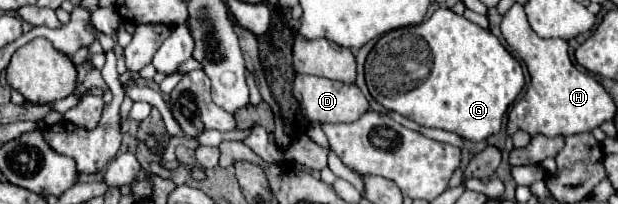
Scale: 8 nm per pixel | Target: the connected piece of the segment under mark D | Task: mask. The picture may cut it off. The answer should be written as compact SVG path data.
M297 74L292 92L297 102L301 102L302 114L309 121L317 121L317 123L353 123L369 109L369 103L357 85L339 83L325 77Z

